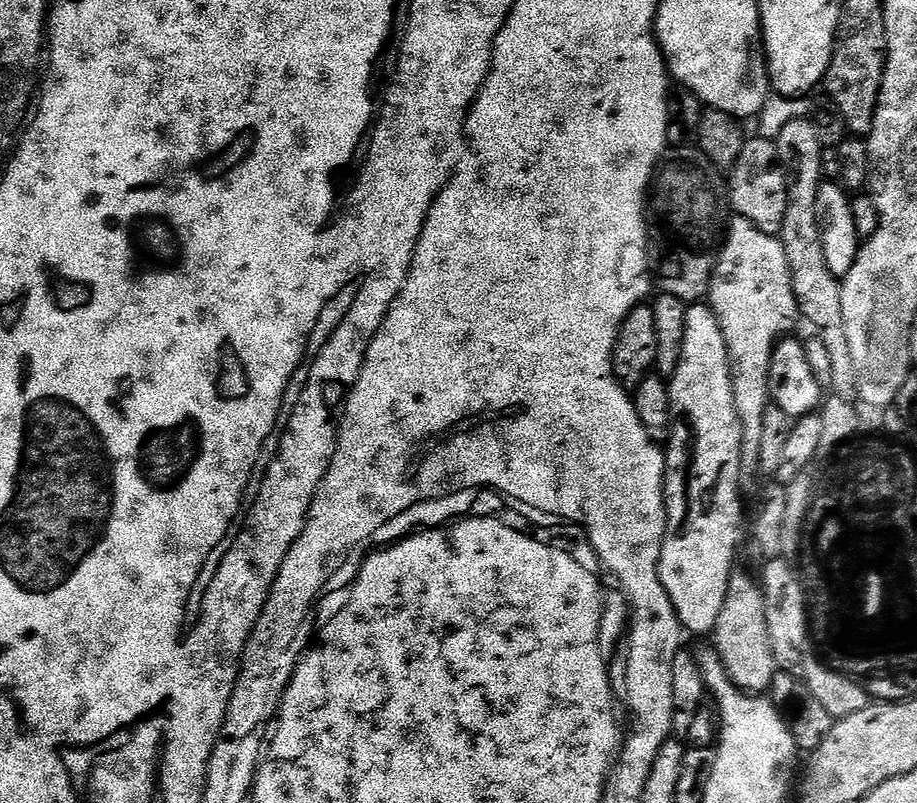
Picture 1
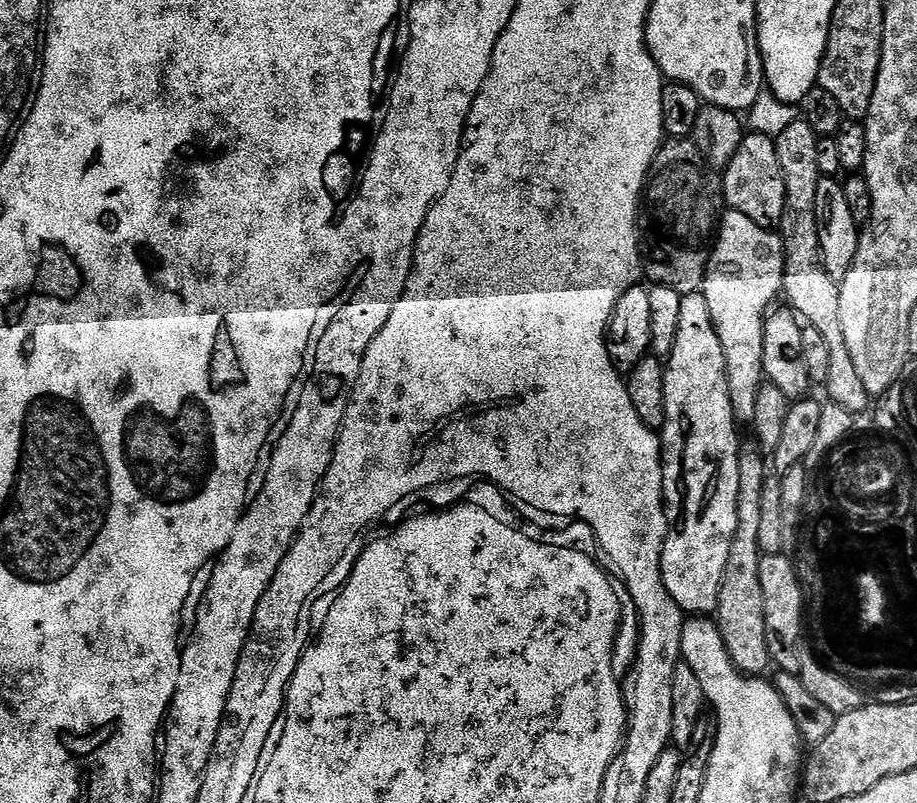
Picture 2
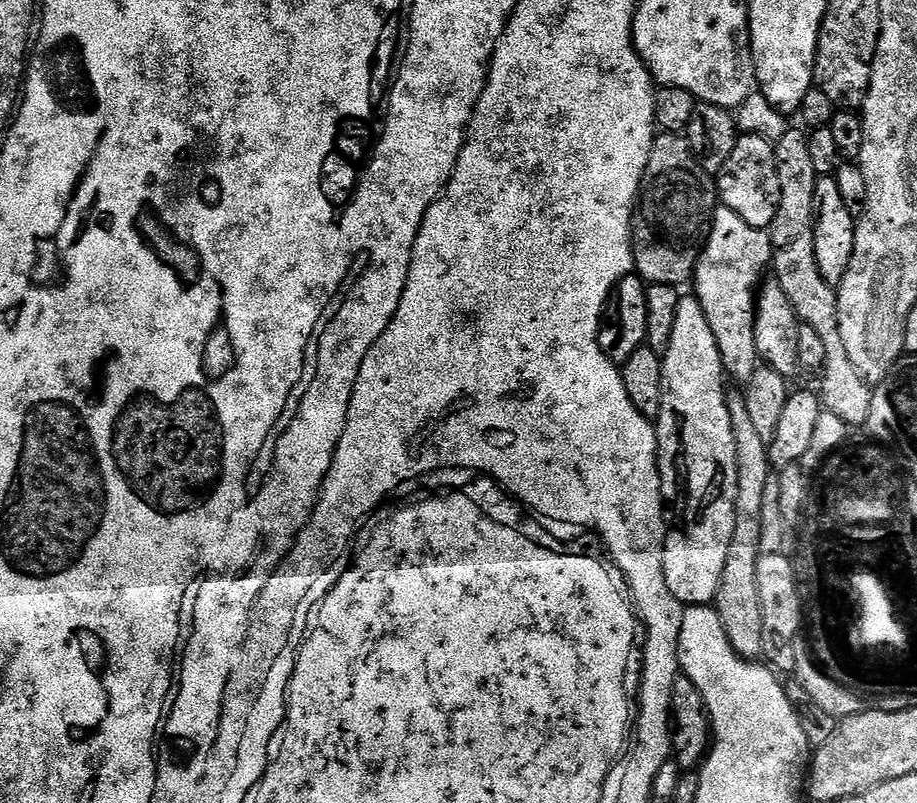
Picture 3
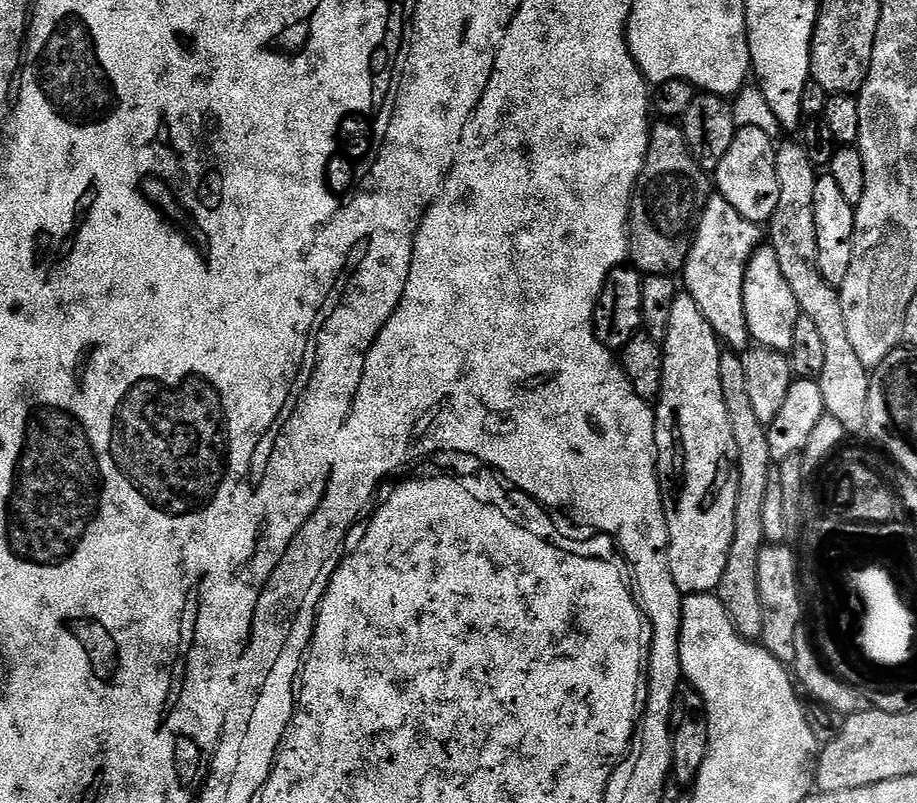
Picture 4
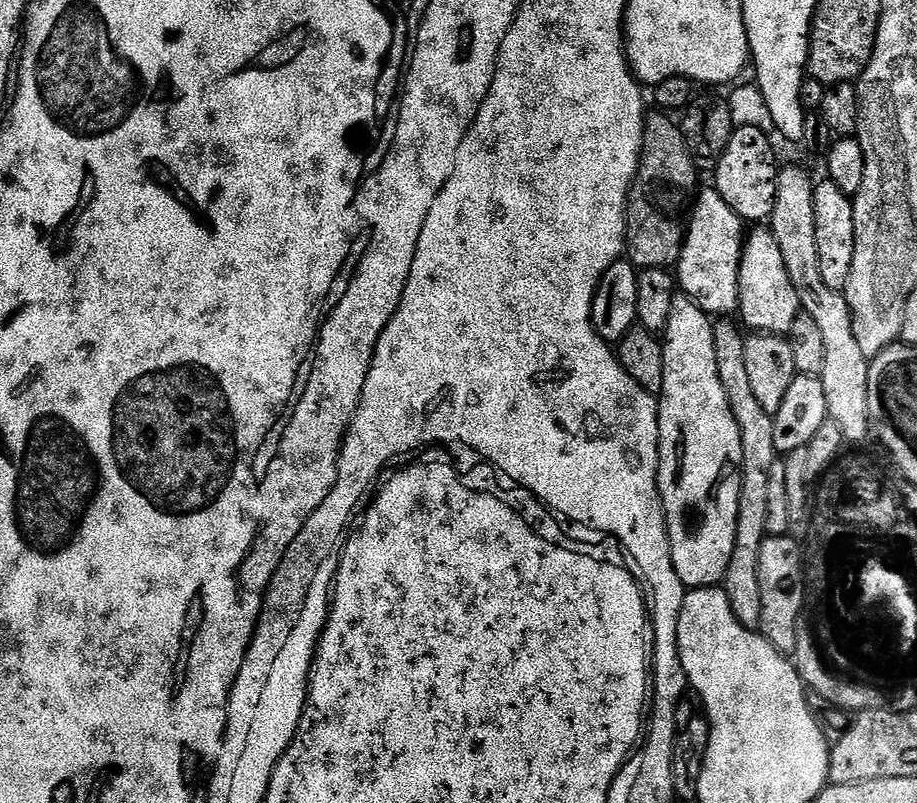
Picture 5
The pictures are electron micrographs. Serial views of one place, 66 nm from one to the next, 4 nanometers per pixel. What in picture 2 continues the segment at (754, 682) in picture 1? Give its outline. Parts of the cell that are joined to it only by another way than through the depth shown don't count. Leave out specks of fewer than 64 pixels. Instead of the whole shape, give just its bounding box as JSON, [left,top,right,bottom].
[714,443,772,677]

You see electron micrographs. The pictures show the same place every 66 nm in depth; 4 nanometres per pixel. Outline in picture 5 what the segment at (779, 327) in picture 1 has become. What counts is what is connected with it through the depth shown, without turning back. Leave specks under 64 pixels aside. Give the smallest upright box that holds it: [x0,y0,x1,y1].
[674,186,746,318]

